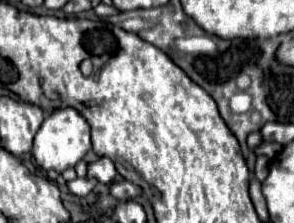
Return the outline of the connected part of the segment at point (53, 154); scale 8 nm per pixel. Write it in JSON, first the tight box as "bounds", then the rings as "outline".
{"bounds":[33,109,91,173],"outline":[[[61,109],[61,111],[53,111],[41,125],[41,129],[35,135],[33,141],[33,157],[37,161],[37,165],[45,171],[55,169],[57,173],[63,173],[69,167],[75,167],[85,153],[91,149],[91,139],[89,139],[89,123],[85,123],[85,119],[81,115],[77,115],[77,111],[73,109]]]}

